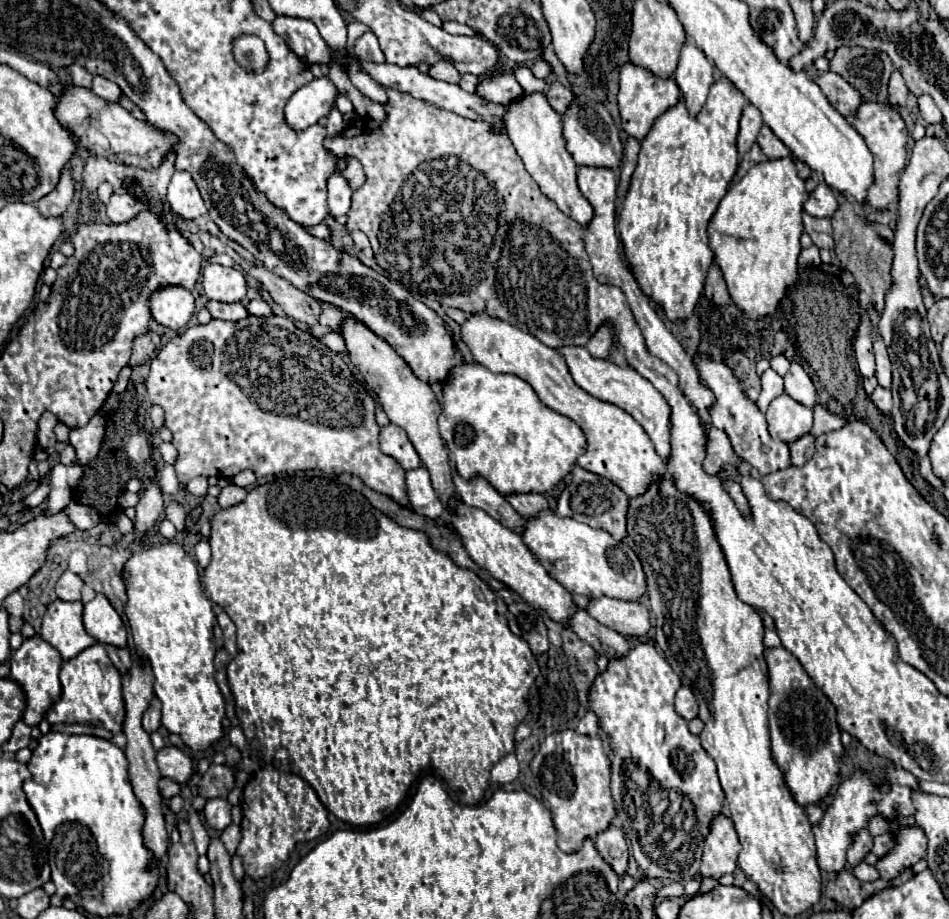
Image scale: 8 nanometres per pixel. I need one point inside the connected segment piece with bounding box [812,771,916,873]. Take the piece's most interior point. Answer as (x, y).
(857, 799)

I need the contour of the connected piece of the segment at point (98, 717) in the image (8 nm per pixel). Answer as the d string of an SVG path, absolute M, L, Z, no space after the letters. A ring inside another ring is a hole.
M94 643L92 647L84 649L78 657L68 659L62 665L62 695L60 701L54 703L46 713L48 723L88 723L104 727L112 733L120 733L124 717L126 709L122 697L122 677L112 665L102 643Z

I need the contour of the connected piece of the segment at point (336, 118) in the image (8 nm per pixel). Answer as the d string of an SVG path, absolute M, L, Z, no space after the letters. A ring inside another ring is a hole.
M336 105L332 107L330 115L328 115L328 125L326 125L326 135L328 137L336 137L340 131L344 129L344 121L342 121L342 113L336 109Z

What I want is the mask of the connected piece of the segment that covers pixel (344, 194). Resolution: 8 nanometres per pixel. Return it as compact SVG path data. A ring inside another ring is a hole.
M342 155L342 157L338 157L336 173L332 173L332 177L327 181L327 202L328 207L330 207L330 213L334 217L342 217L350 209L352 189L348 185L348 179L342 175L344 165L348 165L348 157Z

